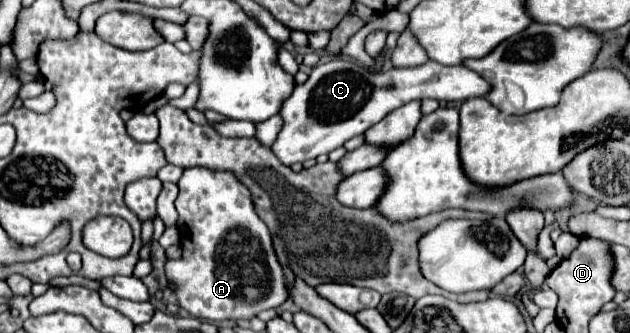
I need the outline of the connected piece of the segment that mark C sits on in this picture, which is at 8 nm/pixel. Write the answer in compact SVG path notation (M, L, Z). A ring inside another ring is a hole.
M331 59L313 67L305 83L297 83L293 93L283 101L279 115L283 117L283 129L273 143L271 151L283 165L303 163L315 159L321 153L329 153L341 147L355 135L363 135L369 127L381 121L391 111L403 107L409 101L437 99L437 101L465 101L481 97L489 91L487 81L475 75L475 71L463 65L439 65L427 61L415 69L389 69L371 71L369 67L351 59Z

